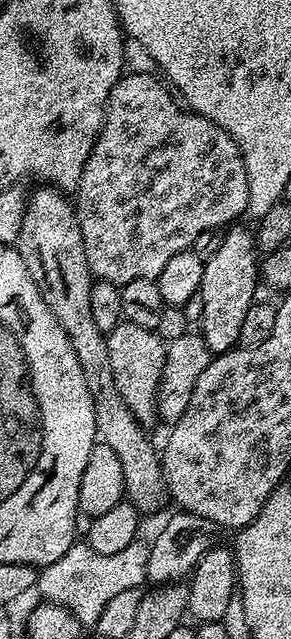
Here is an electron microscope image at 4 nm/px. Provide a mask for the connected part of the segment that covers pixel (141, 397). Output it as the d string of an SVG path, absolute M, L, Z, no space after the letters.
M125 322L106 333L108 355L112 362L112 374L116 378L116 390L128 406L138 423L150 426L158 420L158 387L164 374L166 344L157 331L144 326L132 326Z

